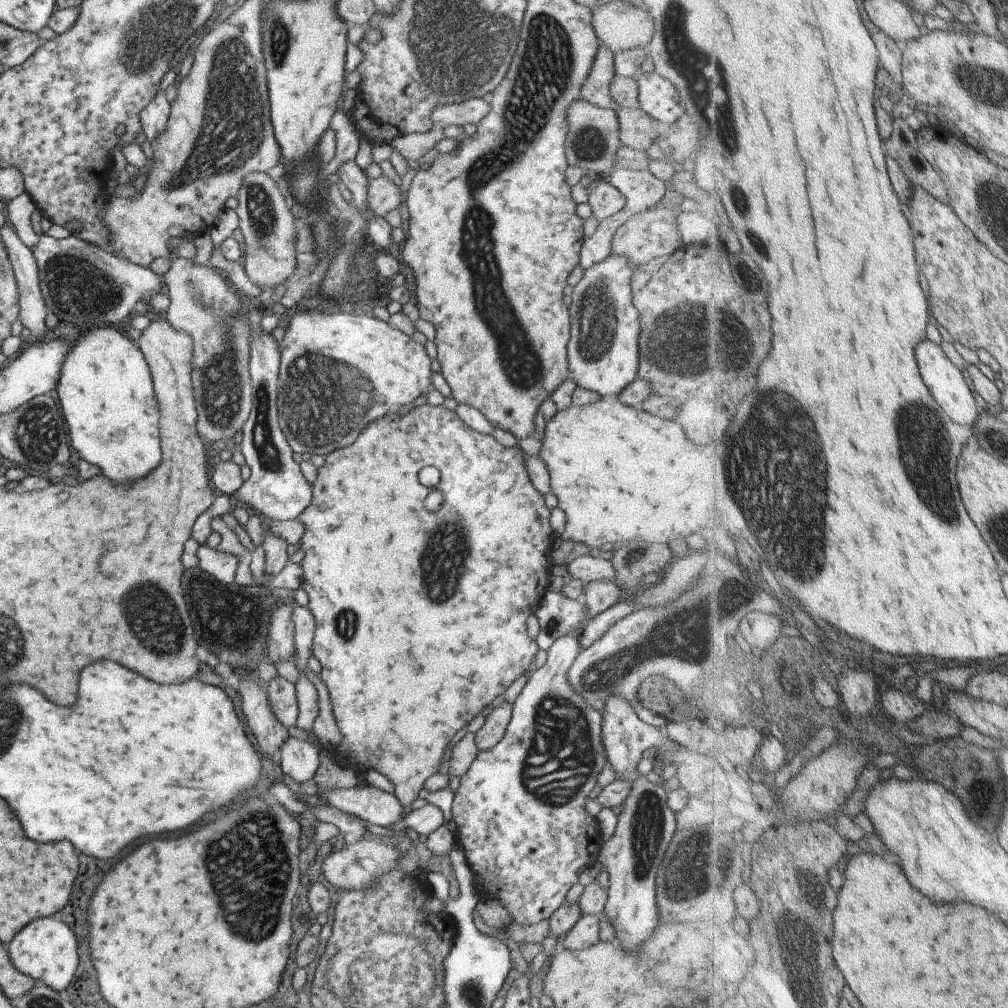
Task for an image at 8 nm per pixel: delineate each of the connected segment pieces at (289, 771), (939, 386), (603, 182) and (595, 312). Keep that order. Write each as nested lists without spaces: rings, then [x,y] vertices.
[[[293,737],[288,738],[277,754],[282,772],[299,782],[313,779],[320,765],[320,751]]]
[[[925,340],[917,346],[917,360],[921,362],[924,381],[928,384],[929,390],[932,391],[932,395],[937,399],[945,414],[947,414],[948,420],[953,421],[954,424],[972,428],[978,420],[979,406],[977,406],[977,400],[975,400],[963,372],[949,360],[949,356],[943,352],[943,348],[935,342],[931,342],[931,340]]]
[[[595,175],[595,180],[586,187],[586,192],[586,203],[598,221],[615,214],[625,204],[625,197],[609,184],[605,175]]]
[[[609,254],[601,262],[583,270],[580,279],[572,286],[571,302],[568,307],[570,337],[566,346],[569,375],[577,386],[593,392],[601,398],[607,394],[620,393],[631,381],[637,378],[640,354],[637,354],[640,316],[631,302],[631,278],[640,268],[633,258],[622,254]]]

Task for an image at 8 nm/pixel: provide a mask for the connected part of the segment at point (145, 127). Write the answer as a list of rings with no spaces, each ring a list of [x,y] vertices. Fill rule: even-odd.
[[[160,90],[152,101],[141,109],[139,113],[140,130],[150,144],[165,130],[169,113],[170,105]]]

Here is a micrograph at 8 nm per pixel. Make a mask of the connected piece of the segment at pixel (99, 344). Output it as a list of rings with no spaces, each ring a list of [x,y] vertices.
[[[99,326],[72,341],[61,363],[54,389],[73,450],[79,458],[97,466],[103,476],[123,484],[145,476],[159,462],[158,408],[148,366],[132,339],[121,335],[121,328]]]

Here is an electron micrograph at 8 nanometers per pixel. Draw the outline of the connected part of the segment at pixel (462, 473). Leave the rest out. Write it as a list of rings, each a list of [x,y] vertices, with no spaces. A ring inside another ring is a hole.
[[[424,401],[417,402],[417,404],[415,404],[406,414],[403,414],[403,416],[400,416],[397,413],[387,413],[384,417],[376,418],[370,423],[367,423],[367,426],[357,434],[357,438],[355,438],[351,444],[335,449],[333,452],[324,456],[324,463],[320,467],[316,468],[316,477],[312,480],[310,487],[312,491],[309,504],[296,518],[302,524],[302,535],[297,544],[297,546],[302,550],[302,557],[298,563],[303,571],[299,587],[302,588],[308,596],[307,608],[311,611],[315,621],[315,630],[312,640],[312,656],[314,656],[319,661],[319,664],[321,664],[321,673],[319,674],[319,678],[327,688],[336,726],[344,737],[343,744],[335,746],[333,750],[337,750],[337,752],[339,752],[339,754],[337,754],[337,760],[340,761],[342,765],[362,770],[372,768],[385,775],[393,786],[394,797],[403,807],[403,814],[399,816],[399,818],[401,818],[399,821],[402,821],[412,811],[411,802],[417,798],[417,792],[422,788],[424,780],[429,775],[439,772],[438,764],[443,756],[443,751],[445,750],[447,743],[464,731],[469,720],[476,717],[478,714],[481,714],[481,710],[483,710],[483,708],[488,704],[491,704],[494,698],[497,698],[499,694],[503,695],[503,692],[509,688],[511,682],[517,680],[521,674],[527,674],[527,672],[533,668],[533,658],[535,658],[535,654],[537,654],[537,651],[539,650],[536,642],[527,635],[525,620],[527,620],[527,616],[534,612],[540,598],[545,594],[545,592],[547,592],[545,582],[550,578],[550,574],[547,574],[547,572],[550,568],[551,562],[554,560],[551,550],[553,544],[555,544],[555,540],[558,541],[558,535],[551,531],[551,528],[549,527],[549,509],[547,509],[543,503],[543,495],[535,490],[535,487],[529,480],[524,465],[524,454],[522,453],[522,450],[518,446],[503,446],[492,435],[481,434],[472,430],[470,427],[467,427],[459,417],[457,417],[455,411],[448,410],[444,405],[431,406]],[[423,466],[435,466],[439,471],[439,484],[437,484],[437,486],[433,486],[433,488],[425,488],[425,486],[421,486],[421,484],[417,482],[417,472],[419,472]],[[431,490],[441,490],[441,496],[443,496],[443,498],[441,498],[439,508],[437,508],[437,510],[433,510],[433,512],[429,512],[429,510],[425,510],[425,508],[423,508],[423,500],[425,500],[425,496],[427,496]],[[341,610],[343,610],[343,618],[347,618],[347,616],[349,616],[349,620],[345,620],[345,622],[347,622],[347,624],[351,622],[351,626],[343,626],[343,630],[341,630]]]

